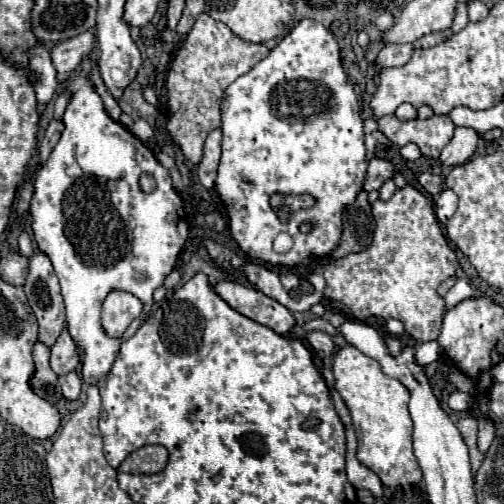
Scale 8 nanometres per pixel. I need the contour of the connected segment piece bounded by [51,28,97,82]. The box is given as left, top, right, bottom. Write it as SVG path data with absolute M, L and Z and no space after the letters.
M87 30L71 40L65 40L61 44L57 44L53 50L51 50L51 60L53 60L53 66L57 70L57 80L67 80L71 76L71 72L81 64L83 56L87 56L93 46L95 46L95 34L97 30Z

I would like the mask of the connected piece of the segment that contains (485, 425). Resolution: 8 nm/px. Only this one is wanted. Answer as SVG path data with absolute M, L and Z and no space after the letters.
M479 418L479 450L487 452L495 438L495 424L489 418Z

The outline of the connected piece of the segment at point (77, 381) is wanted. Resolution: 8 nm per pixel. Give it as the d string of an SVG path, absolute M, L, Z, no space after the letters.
M69 372L69 374L61 376L61 378L59 378L59 384L61 384L63 396L65 396L67 400L77 400L77 398L79 398L83 380L81 380L81 376L79 376L77 372Z

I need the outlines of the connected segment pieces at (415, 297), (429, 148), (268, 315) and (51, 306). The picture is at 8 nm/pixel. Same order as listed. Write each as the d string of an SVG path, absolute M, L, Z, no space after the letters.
M407 184L405 188L397 188L391 200L375 202L373 218L375 218L375 234L369 248L359 252L357 258L349 258L347 254L339 260L329 260L327 264L323 264L323 276L327 282L325 296L343 302L357 320L365 320L371 316L385 320L397 318L405 324L405 332L409 332L417 342L437 340L441 332L441 320L445 316L445 300L437 294L437 286L445 278L453 276L459 264L453 248L443 236L439 220L435 218L433 204L427 200L425 194Z
M395 114L381 116L377 120L379 130L391 140L396 148L405 146L407 142L415 142L423 156L437 160L441 150L453 138L453 122L449 116L431 116L431 118L413 118L413 120L399 120Z
M223 280L215 284L215 290L233 310L251 318L253 322L275 330L277 334L289 334L295 326L295 316L291 314L291 310L255 288Z
M35 250L29 258L25 294L39 322L39 342L53 346L65 328L65 306L57 274L53 272L51 260L41 250Z

